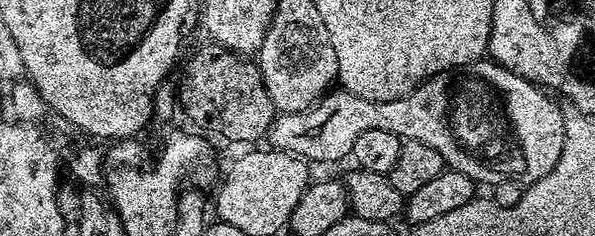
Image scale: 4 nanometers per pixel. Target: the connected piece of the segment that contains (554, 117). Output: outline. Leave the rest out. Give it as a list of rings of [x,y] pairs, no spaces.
[[[476,61],[451,71],[442,71],[426,79],[413,93],[397,97],[397,101],[365,101],[342,89],[328,90],[327,94],[309,111],[276,114],[265,136],[266,142],[274,150],[287,151],[312,164],[335,163],[347,159],[353,149],[353,141],[369,129],[385,129],[400,141],[416,139],[429,149],[441,153],[444,164],[452,171],[465,173],[465,177],[475,180],[476,184],[494,185],[514,179],[523,185],[536,183],[545,173],[557,165],[563,152],[563,113],[560,104],[555,104],[546,90],[536,87],[528,79],[512,75],[494,61]]]

